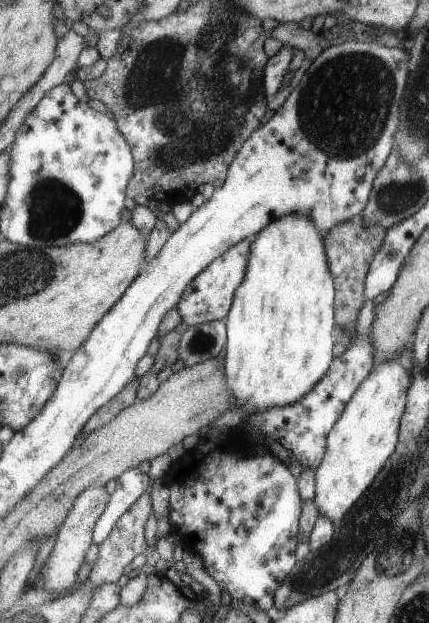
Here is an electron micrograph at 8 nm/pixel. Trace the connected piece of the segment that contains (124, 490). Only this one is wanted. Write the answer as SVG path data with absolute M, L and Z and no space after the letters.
M137 467L126 470L118 479L115 480L117 488L111 494L111 501L107 503L103 517L96 522L95 542L100 545L106 538L111 536L116 522L120 519L128 508L140 498L145 490L144 477Z

